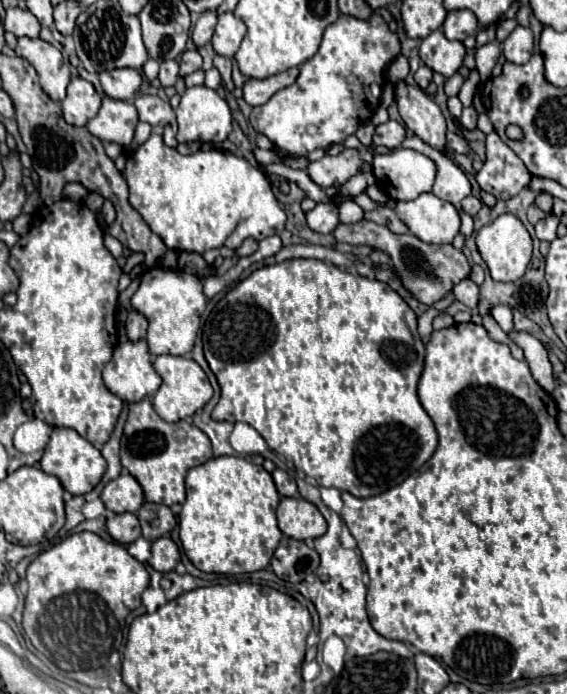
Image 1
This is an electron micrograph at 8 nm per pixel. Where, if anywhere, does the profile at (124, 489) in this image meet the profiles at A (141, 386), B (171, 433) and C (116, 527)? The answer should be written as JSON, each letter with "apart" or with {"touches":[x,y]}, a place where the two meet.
{"A":"apart","B":{"touches":[137,481]},"C":{"touches":[121,512]}}

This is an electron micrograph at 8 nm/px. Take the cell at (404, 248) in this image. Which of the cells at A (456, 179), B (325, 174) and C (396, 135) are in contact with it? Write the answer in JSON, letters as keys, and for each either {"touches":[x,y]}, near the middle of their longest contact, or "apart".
{"A":"apart","B":"apart","C":"apart"}

